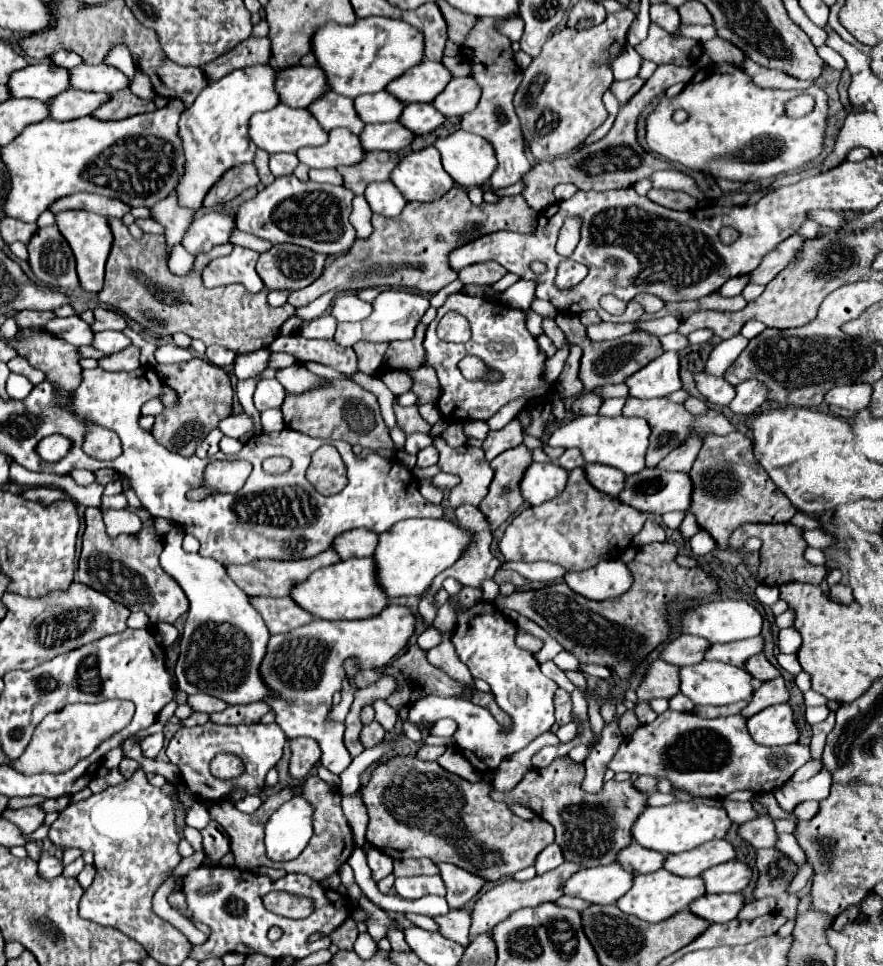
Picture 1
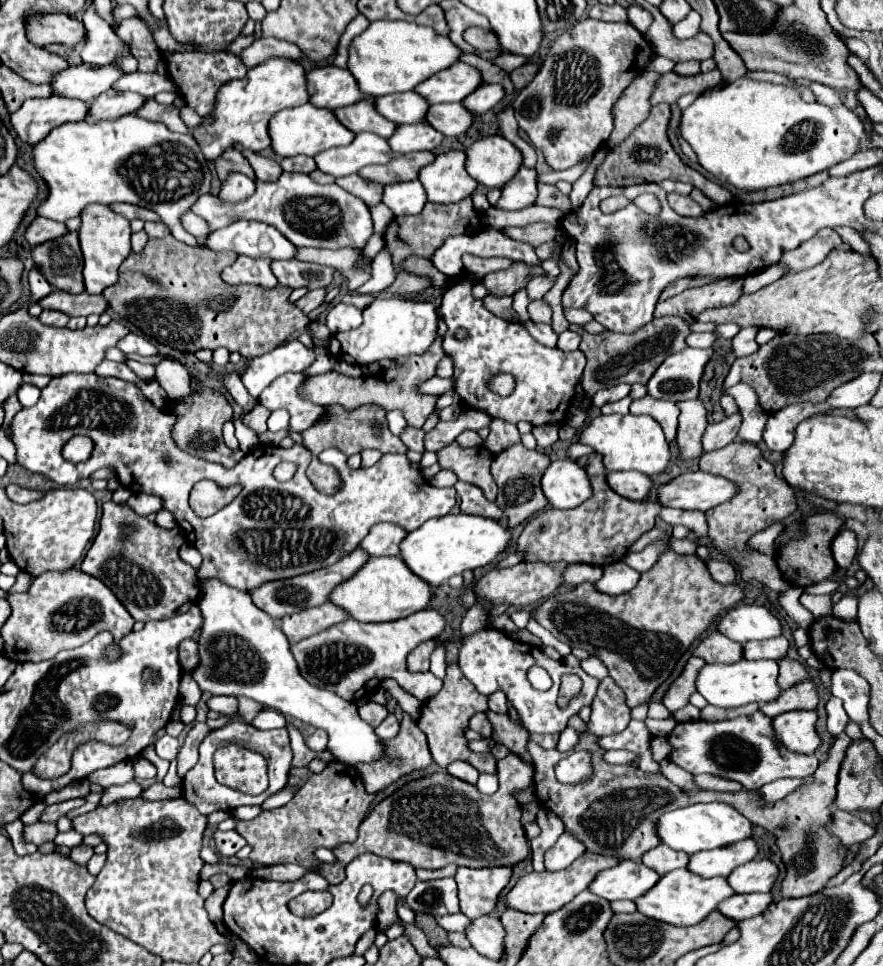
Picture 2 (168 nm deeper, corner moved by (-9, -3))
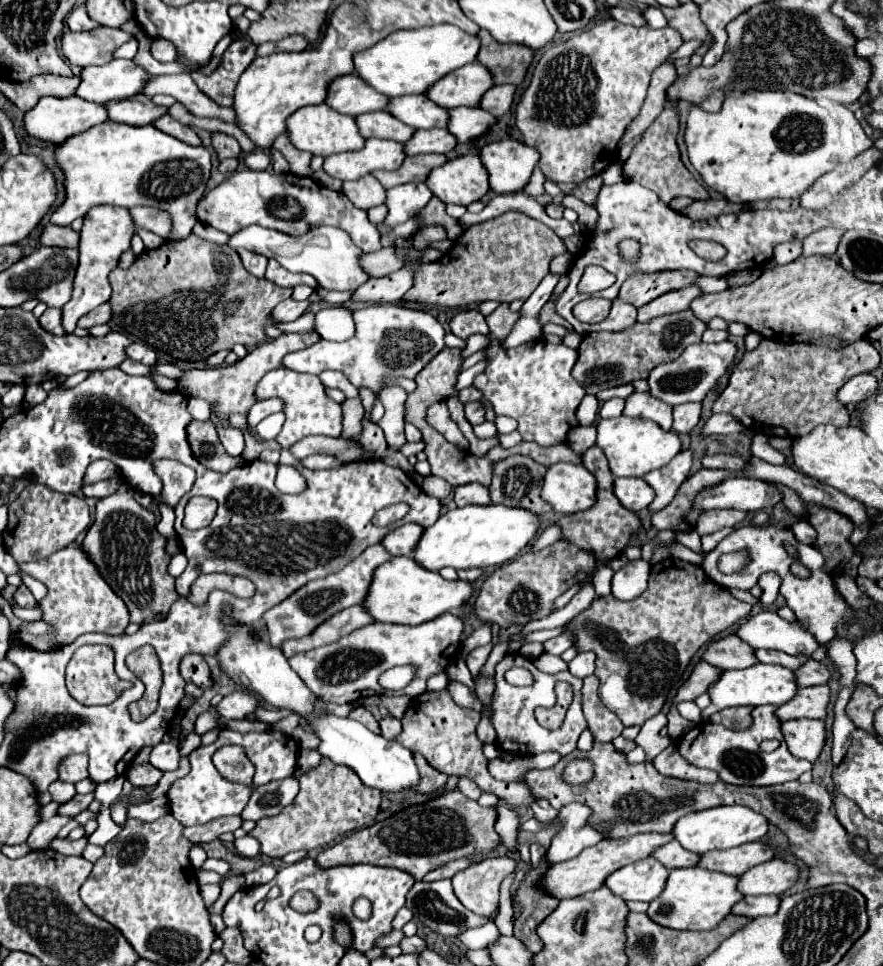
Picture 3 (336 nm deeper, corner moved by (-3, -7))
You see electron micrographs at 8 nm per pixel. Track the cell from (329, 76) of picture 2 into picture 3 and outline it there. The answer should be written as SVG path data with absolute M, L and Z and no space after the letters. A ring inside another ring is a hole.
M356 74L336 78L330 84L330 92L326 96L326 104L330 108L350 116L386 110L388 102L388 96L382 96L380 92L374 92L374 88L368 88L368 84Z

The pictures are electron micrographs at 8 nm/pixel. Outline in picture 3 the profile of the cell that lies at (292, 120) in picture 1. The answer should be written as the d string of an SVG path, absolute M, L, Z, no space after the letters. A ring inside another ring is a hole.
M316 104L316 106L304 106L300 110L296 110L288 122L286 122L286 130L290 132L290 140L298 150L306 150L318 156L330 156L336 152L350 152L350 150L360 150L364 146L364 138L358 132L356 126L356 118L348 116L348 114L340 114L336 110L332 110L328 104Z

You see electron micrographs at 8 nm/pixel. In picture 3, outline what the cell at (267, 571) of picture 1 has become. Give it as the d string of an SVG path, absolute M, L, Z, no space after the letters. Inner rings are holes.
M374 544L374 546L366 548L366 552L362 552L362 556L352 560L340 572L330 574L330 576L322 578L322 580L314 580L312 584L302 586L298 592L294 592L284 602L276 604L272 610L268 610L264 614L264 622L266 622L270 644L274 644L276 648L282 648L282 644L286 640L290 640L290 638L310 636L310 632L314 632L314 628L318 628L318 624L326 622L336 612L340 612L344 608L350 608L354 604L362 604L364 598L366 598L366 592L368 592L368 588L372 584L374 570L380 564L388 562L390 558L392 556L382 548L382 544Z

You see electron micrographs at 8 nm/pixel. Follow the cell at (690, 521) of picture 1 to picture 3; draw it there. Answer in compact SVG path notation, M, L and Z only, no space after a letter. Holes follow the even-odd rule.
M592 446L588 448L584 454L582 454L582 460L584 460L584 466L596 476L598 480L598 502L590 508L590 510L584 510L584 512L578 512L578 514L570 514L570 516L562 516L558 520L558 526L562 528L562 538L584 548L584 550L594 550L596 552L596 558L598 562L608 562L612 560L614 556L618 556L624 546L628 544L630 536L636 534L640 528L640 520L634 512L626 510L620 500L614 496L614 476L608 468L608 460L604 456L604 452L598 448L598 446Z

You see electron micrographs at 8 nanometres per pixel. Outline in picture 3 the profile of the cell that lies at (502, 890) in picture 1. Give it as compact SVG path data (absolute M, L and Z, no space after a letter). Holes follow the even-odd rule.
M672 832L668 834L638 834L638 836L630 836L630 838L622 838L622 840L602 840L600 844L592 846L592 848L586 848L584 852L580 852L576 858L568 860L568 862L562 862L562 864L554 864L542 878L542 888L556 896L558 900L562 898L570 898L570 896L580 896L580 894L586 894L586 892L594 892L598 890L606 876L610 876L614 870L626 866L626 864L632 864L636 860L642 860L642 858L648 858L658 846L666 844L674 840Z

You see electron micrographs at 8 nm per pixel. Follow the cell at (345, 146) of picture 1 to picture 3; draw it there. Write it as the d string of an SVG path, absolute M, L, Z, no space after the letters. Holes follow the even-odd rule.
M368 138L362 150L328 156L324 170L338 180L358 180L374 170L396 170L404 158L402 144L394 140Z

